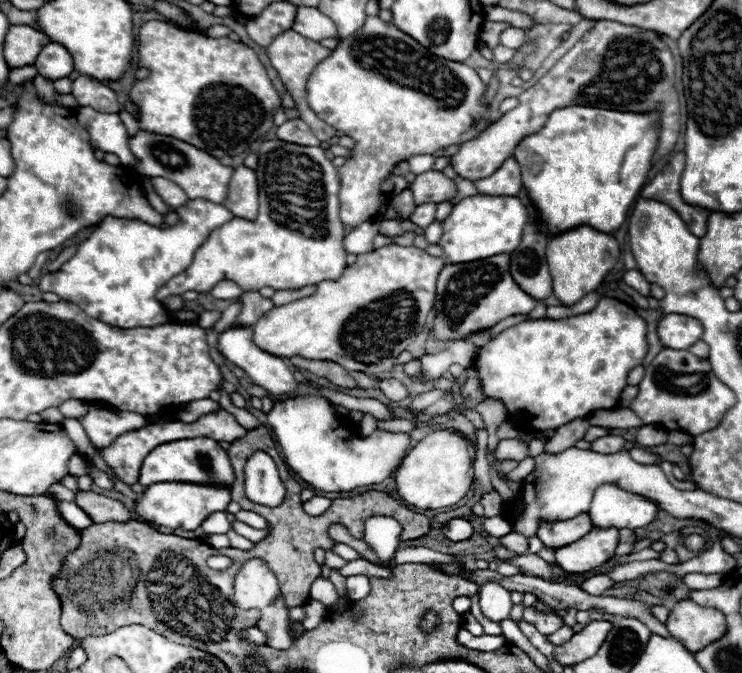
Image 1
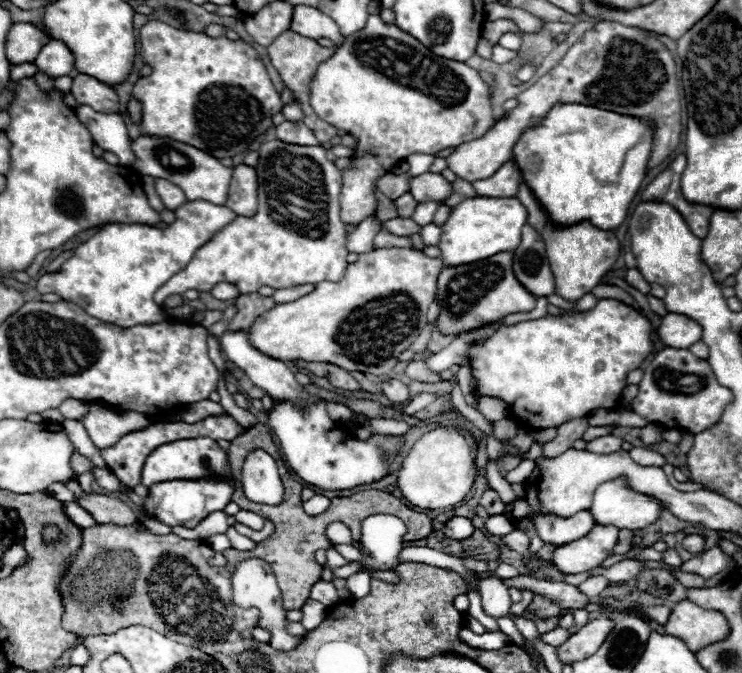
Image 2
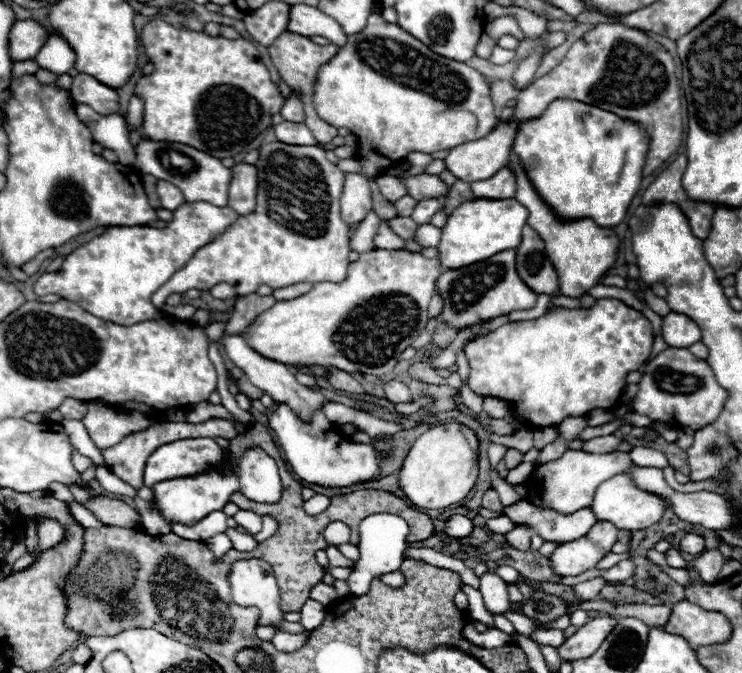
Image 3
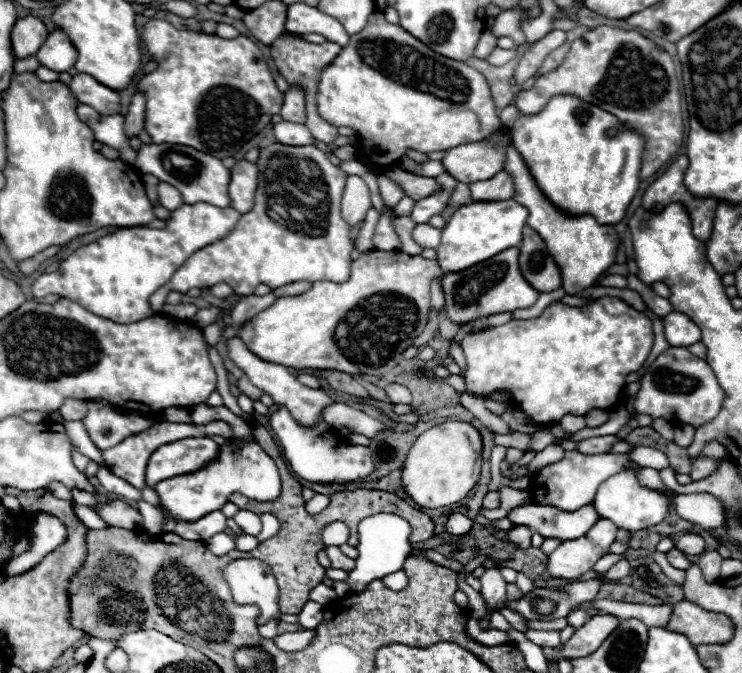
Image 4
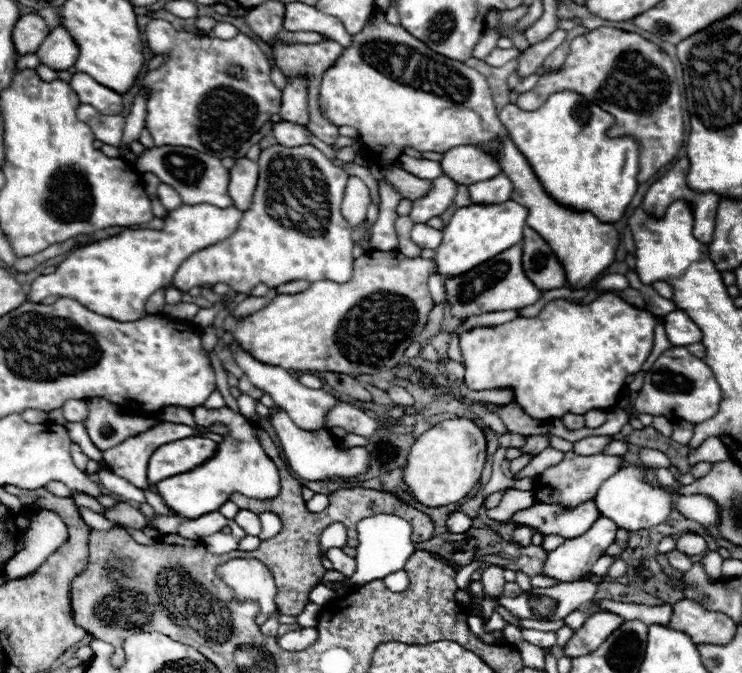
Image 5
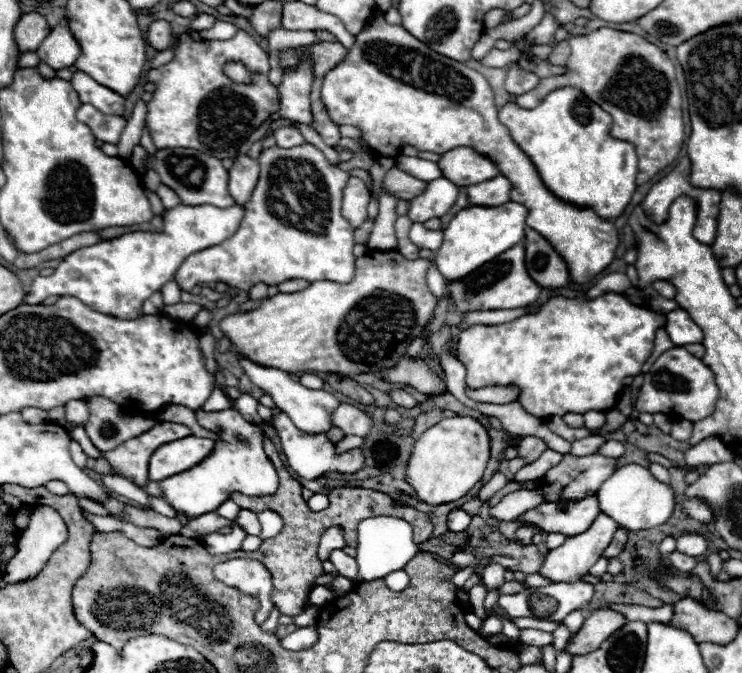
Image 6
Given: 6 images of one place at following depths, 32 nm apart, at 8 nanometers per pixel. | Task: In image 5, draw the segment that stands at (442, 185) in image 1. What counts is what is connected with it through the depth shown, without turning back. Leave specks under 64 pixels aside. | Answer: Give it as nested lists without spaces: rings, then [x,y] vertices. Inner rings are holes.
[[[392,166],[388,170],[388,176],[386,180],[404,196],[404,198],[410,198],[410,200],[418,200],[422,196],[426,196],[432,188],[432,180],[424,180],[424,178],[418,178],[418,176],[412,176],[408,172],[404,172],[402,168],[398,166]]]

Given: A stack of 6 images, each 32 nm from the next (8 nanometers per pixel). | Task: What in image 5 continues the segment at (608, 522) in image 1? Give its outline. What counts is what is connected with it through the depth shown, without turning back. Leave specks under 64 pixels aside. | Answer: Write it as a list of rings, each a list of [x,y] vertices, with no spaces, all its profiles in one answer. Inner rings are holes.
[[[626,466],[622,470],[618,470],[612,478],[608,478],[598,494],[596,494],[596,508],[602,516],[610,518],[612,522],[616,522],[618,528],[624,528],[628,532],[636,532],[636,530],[644,530],[644,528],[652,528],[662,524],[670,512],[672,512],[672,492],[664,486],[650,486],[644,482],[644,468],[642,466]]]

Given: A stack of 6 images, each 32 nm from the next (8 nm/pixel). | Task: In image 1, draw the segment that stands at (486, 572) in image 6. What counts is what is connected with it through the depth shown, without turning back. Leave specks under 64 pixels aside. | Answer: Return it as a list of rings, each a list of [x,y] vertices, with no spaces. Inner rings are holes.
[[[488,582],[482,584],[480,590],[480,608],[482,614],[492,620],[492,622],[500,622],[510,618],[510,610],[512,610],[512,602],[510,602],[510,592],[504,590],[500,584],[496,582]]]

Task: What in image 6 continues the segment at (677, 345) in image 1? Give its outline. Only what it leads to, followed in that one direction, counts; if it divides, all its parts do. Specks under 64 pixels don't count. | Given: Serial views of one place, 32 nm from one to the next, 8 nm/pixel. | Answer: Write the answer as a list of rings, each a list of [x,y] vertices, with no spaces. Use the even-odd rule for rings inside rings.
[[[682,308],[666,314],[666,332],[674,346],[696,344],[696,342],[702,342],[702,338],[704,338],[700,326]]]

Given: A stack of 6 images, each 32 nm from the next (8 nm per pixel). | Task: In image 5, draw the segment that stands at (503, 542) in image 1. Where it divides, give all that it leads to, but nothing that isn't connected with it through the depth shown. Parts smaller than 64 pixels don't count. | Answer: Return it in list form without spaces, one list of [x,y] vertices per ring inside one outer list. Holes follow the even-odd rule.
[[[518,526],[516,530],[514,530],[514,534],[512,534],[512,542],[516,542],[518,546],[530,546],[530,540],[532,540],[532,534],[534,534],[534,530],[532,528],[528,528],[528,526]]]

